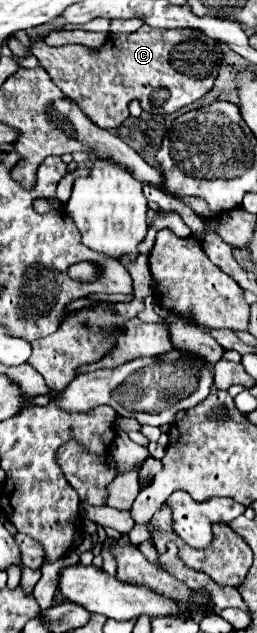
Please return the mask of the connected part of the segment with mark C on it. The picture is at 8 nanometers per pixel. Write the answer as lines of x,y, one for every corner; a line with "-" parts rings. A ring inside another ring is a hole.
149,26
139,28
131,36
117,36
107,42
107,46
101,46
99,52
89,52
83,46
47,46
45,42
35,42
33,56
39,60
39,64
47,70
51,80
61,88
61,92
73,100
79,110
93,120
103,130
117,128
127,116
127,106
131,100
139,100
141,108
149,114
169,114
179,108
185,108
193,102
197,102
201,96
205,96
217,78
217,70
221,64
223,54
219,52
219,44
213,40
205,40
197,30
153,30

